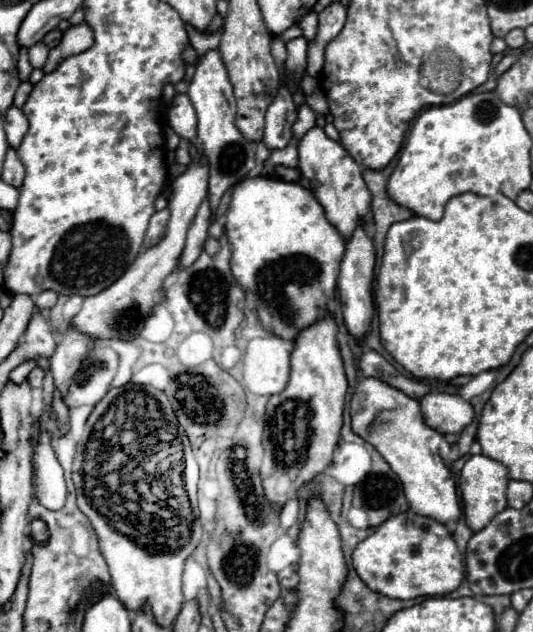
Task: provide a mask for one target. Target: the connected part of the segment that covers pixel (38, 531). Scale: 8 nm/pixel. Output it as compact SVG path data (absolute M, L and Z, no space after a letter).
M36 519L36 521L32 521L32 523L30 523L30 537L32 537L32 541L36 541L36 543L42 543L42 541L46 541L46 537L48 537L48 531L46 531L46 525L44 525L44 521Z

